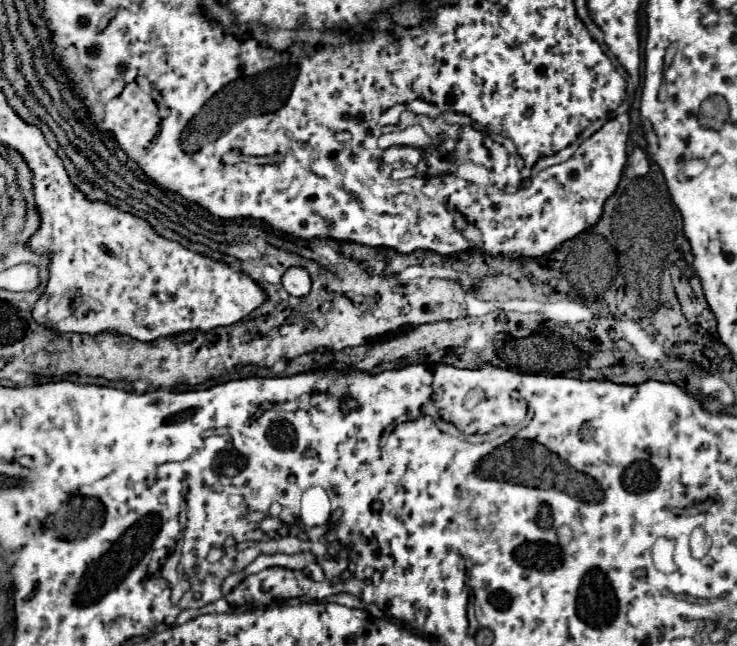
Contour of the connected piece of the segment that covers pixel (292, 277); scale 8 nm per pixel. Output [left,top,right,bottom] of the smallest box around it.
[283,268,311,296]

